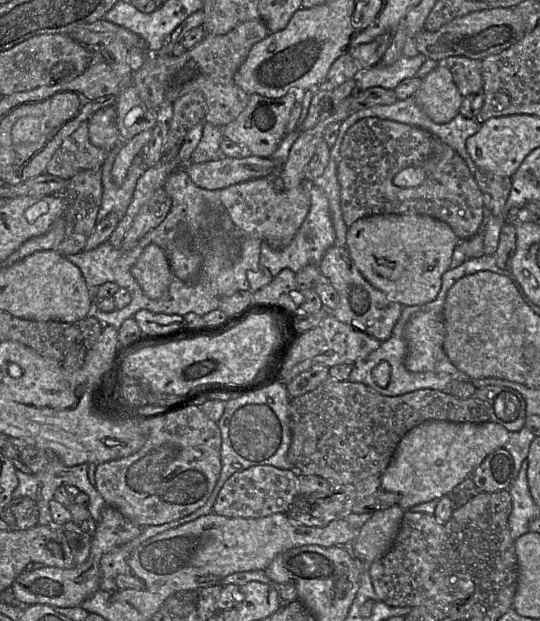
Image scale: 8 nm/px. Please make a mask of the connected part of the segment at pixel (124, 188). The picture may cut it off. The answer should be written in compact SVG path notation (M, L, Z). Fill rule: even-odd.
M120 138L116 146L108 152L101 167L103 193L101 206L97 214L97 223L110 212L116 212L121 219L124 217L132 201L137 181L147 169L142 153L138 154L135 156L123 183L116 185L112 181L111 170L122 143L123 141Z

